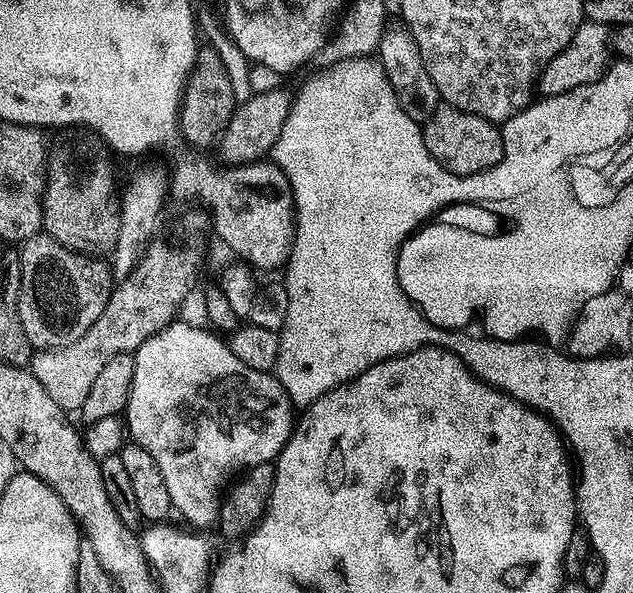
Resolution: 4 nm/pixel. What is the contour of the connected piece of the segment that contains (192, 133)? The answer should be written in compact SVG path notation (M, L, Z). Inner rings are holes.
M199 48L194 66L186 78L186 88L182 90L182 104L180 106L180 132L186 136L187 146L197 147L206 151L213 146L230 122L234 114L234 81L226 70L226 61L214 49Z

